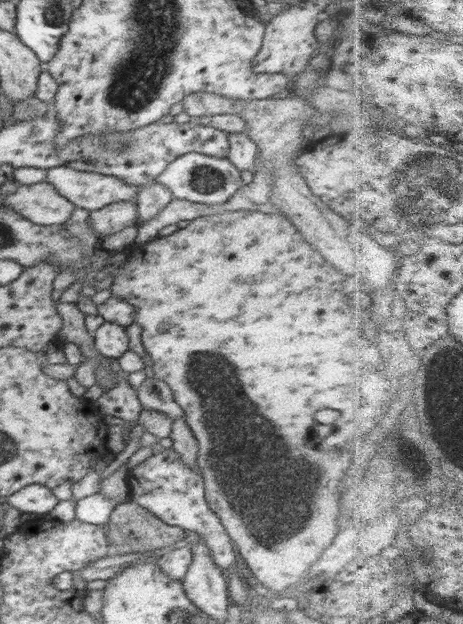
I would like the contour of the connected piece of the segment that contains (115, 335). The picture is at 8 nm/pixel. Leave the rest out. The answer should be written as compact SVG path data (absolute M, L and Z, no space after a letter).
M104 322L94 336L95 347L103 356L114 362L129 350L129 339L125 327L115 322Z

